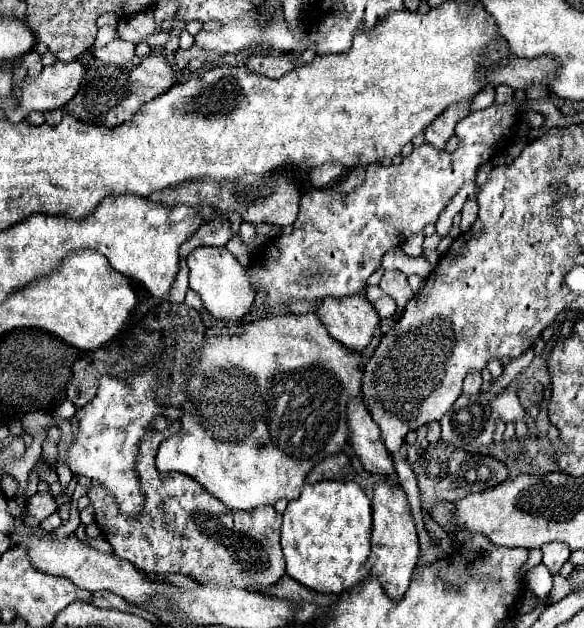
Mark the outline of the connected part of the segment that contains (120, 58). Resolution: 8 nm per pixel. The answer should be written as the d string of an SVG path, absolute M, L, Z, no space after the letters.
M112 40L110 44L102 46L102 48L96 48L94 50L94 56L98 60L102 60L104 64L108 66L118 66L118 68L128 68L134 60L134 50L136 50L136 44L132 42L124 42L124 40Z

